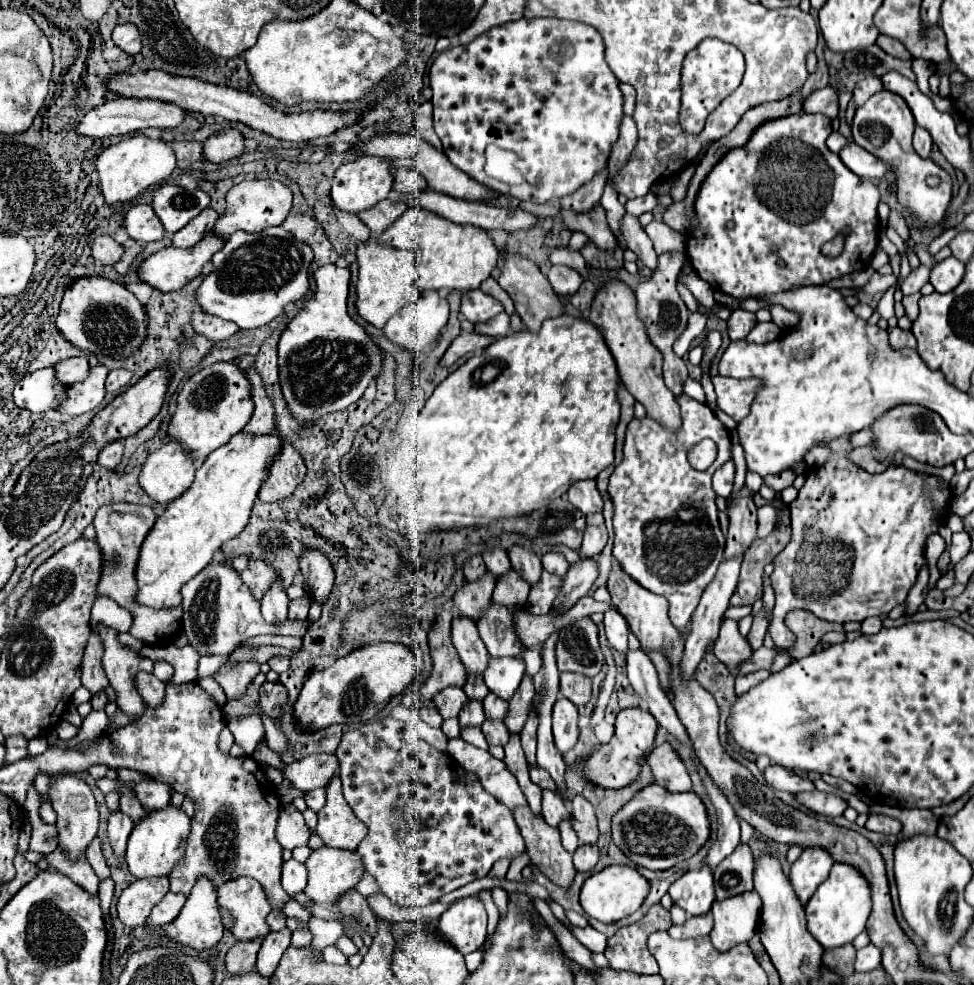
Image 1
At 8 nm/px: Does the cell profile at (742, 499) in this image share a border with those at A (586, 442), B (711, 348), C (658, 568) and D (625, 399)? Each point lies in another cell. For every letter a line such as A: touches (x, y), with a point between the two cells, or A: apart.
A: apart
B: apart
C: touches (724, 546)
D: apart

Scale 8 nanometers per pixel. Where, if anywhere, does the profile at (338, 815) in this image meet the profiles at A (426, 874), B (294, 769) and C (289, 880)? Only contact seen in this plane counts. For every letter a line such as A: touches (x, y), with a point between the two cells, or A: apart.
A: touches (352, 810)
B: touches (331, 779)
C: apart

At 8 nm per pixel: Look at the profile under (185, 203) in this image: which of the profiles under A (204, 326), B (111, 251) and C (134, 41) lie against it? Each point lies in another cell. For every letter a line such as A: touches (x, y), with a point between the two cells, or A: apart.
A: apart
B: apart
C: apart

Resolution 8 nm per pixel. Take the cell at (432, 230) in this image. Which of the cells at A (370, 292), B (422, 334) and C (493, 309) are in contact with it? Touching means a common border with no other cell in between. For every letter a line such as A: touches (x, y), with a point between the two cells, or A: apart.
A: touches (399, 249)
B: touches (433, 290)
C: touches (470, 289)

